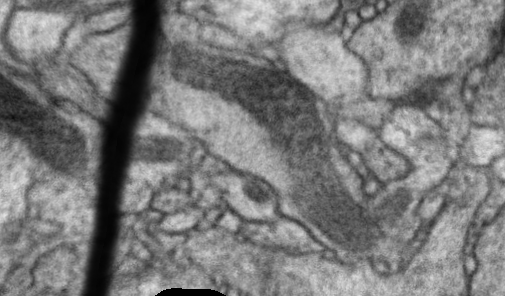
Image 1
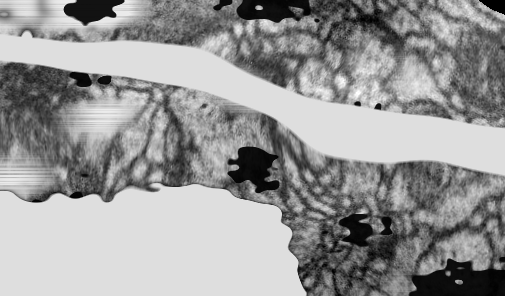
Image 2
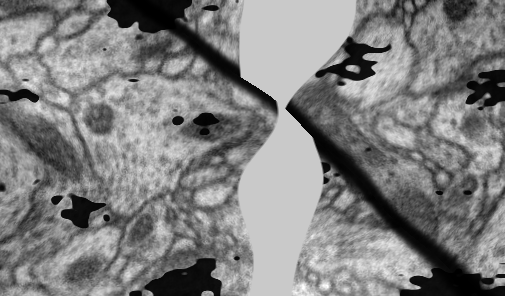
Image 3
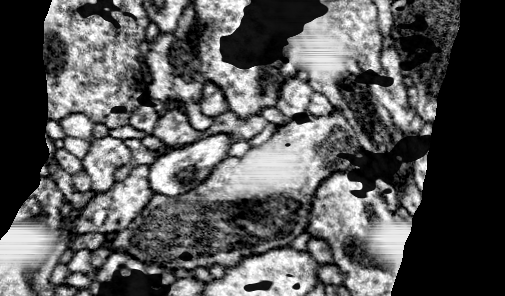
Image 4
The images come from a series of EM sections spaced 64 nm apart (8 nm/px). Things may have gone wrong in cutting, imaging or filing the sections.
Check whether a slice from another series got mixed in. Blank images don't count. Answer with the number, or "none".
2

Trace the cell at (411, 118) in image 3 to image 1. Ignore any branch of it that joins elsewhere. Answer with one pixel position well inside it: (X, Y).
(371, 111)

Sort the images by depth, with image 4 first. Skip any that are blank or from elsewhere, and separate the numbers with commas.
4, 1, 3

